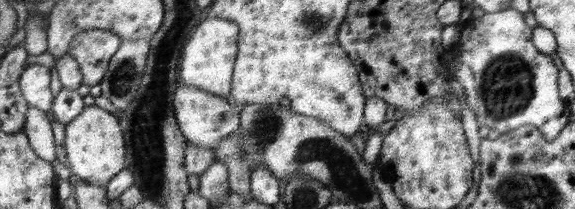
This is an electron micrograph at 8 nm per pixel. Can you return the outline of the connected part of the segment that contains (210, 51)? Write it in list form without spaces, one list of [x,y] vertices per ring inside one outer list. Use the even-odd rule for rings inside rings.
[[[207,17],[194,29],[182,55],[181,78],[184,86],[192,86],[214,96],[230,98],[233,68],[238,50],[240,27],[236,21]]]

